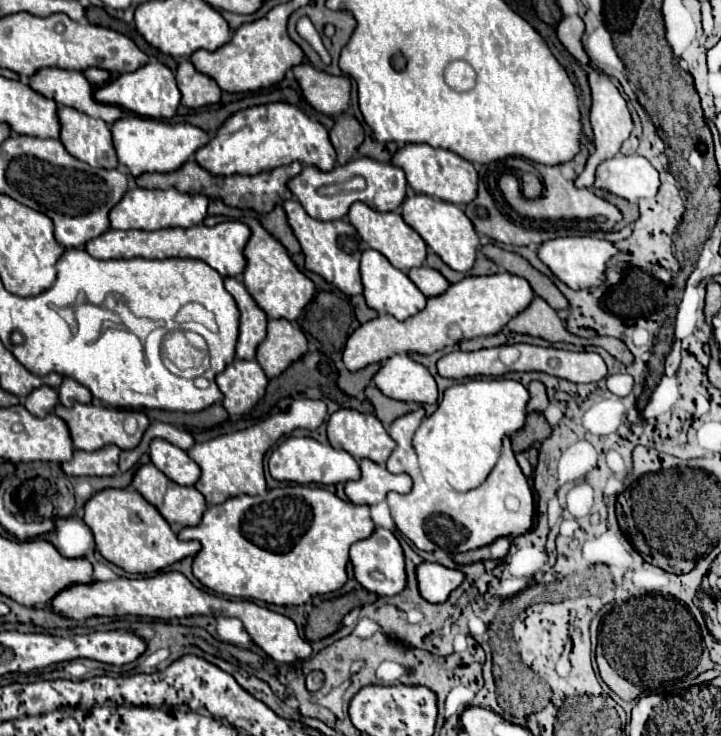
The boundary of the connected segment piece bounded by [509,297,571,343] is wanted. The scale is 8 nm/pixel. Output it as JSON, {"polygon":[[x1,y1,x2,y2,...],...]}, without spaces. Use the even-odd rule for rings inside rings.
{"polygon":[[535,297,533,303,509,323,509,329,547,339,551,343,557,343,557,341,571,343,571,333,567,331,563,319,559,319,557,311,551,309,549,303,541,297]]}

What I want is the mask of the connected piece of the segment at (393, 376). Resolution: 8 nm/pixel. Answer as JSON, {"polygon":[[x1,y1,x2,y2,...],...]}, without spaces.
{"polygon":[[393,355,387,359,373,381,385,395,397,401,437,403,439,397,433,375,409,355]]}

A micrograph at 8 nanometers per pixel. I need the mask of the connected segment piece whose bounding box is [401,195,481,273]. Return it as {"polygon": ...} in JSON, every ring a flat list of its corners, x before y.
{"polygon":[[415,195,415,197,405,199,405,203,401,207,401,215,403,215,405,223,409,223,451,269,465,273,473,267,481,239,471,223,471,219,457,205,445,203,441,199,433,199,429,195]]}

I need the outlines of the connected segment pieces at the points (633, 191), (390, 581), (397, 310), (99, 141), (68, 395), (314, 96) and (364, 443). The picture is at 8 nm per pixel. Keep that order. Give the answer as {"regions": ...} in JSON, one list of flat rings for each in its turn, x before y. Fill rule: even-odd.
{"regions":[[[617,153,613,159,607,159,597,167,595,189,607,189,627,201,655,197,659,185,657,169,637,153]],[[377,529,369,539,357,541,351,547,351,563,355,567,355,577,357,581,367,589,373,591,377,595,397,595,405,589,407,585,407,573,405,573,405,555,403,555,403,547,397,541,397,537,387,531,387,529],[373,571,379,571,385,575,385,579,379,580,371,576]],[[367,249,361,257,361,277,363,277,363,297,367,301,367,305,371,309,375,309,377,313,389,313,401,321,413,317,415,313,419,313,425,303,427,297,415,287,415,283,407,277,407,273,395,269,387,257,383,257,379,251,375,249]],[[59,107,59,119,61,143,75,159,103,169,115,169,119,165,111,141,111,129,105,121,71,107]],[[65,377,61,387,59,387,59,401,65,407,71,407,73,403,91,403,93,395,89,389,85,389,83,385,79,385,75,379]],[[313,65,293,67,293,75,301,87,305,101,323,115,341,115,351,101,349,77,317,71]],[[337,409,327,421,327,437,333,447,349,451,355,459,371,459,381,465,395,449,395,441,389,437,383,423,373,413,359,413,355,409]]]}

